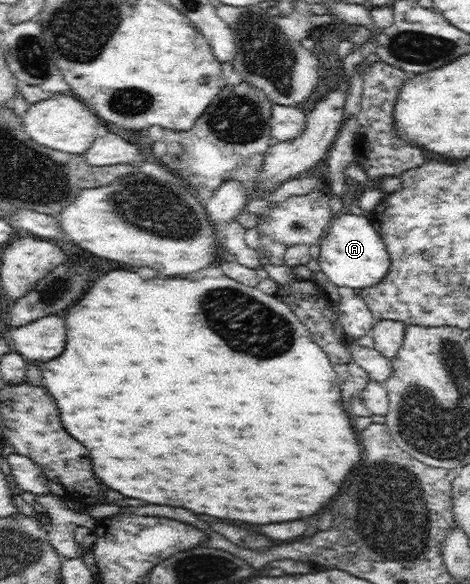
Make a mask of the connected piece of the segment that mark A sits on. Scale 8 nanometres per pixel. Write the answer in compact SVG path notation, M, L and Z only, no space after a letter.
M338 214L331 221L319 246L319 265L336 286L361 290L378 284L390 270L390 253L379 236L379 231L370 222L370 216Z

